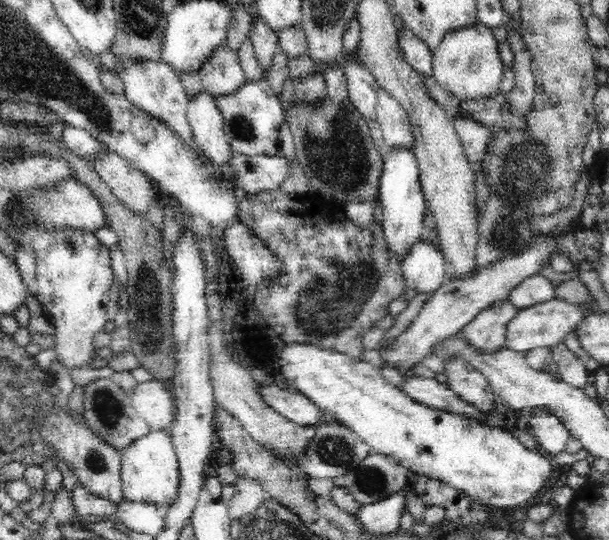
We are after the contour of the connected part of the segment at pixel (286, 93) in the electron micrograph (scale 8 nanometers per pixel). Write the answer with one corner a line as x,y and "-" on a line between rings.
309,74
307,78
293,80
288,77
284,83
279,101
285,113
296,105
320,105
327,98
327,86
322,74

